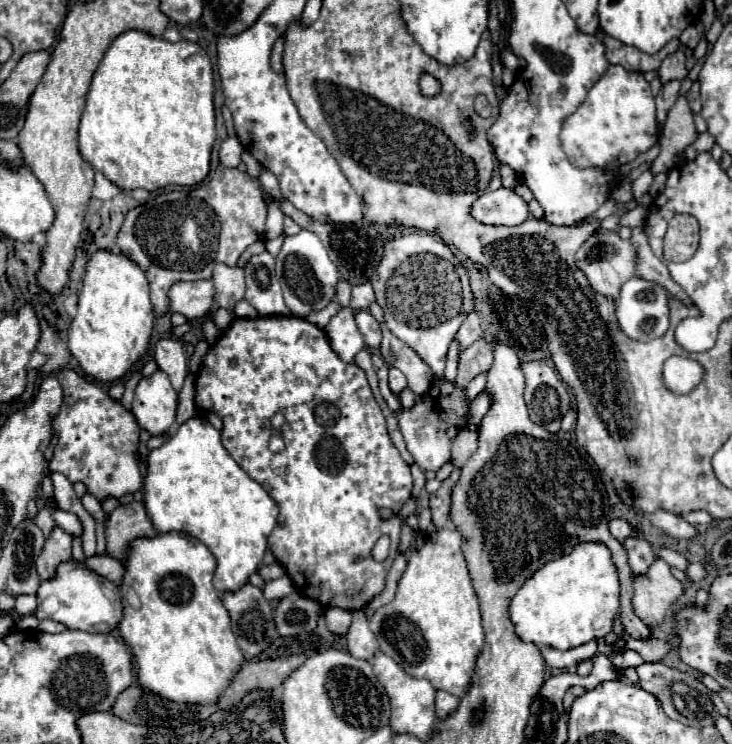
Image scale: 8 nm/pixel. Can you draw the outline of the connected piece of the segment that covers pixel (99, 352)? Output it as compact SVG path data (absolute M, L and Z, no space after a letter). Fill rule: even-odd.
M97 251L87 263L83 289L79 293L79 311L69 327L69 339L67 339L69 353L79 361L83 373L101 383L113 383L125 377L129 369L135 367L147 355L153 325L155 325L155 313L149 301L149 283L143 269L139 269L139 265L135 265L125 255L115 255L111 251Z

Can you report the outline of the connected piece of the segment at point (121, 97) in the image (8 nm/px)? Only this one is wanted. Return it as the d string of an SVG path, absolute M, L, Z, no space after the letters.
M139 29L125 31L111 43L111 47L107 49L105 57L101 59L101 63L93 75L93 81L91 81L91 87L87 93L87 105L85 105L85 111L81 115L81 125L79 125L79 151L83 155L83 159L93 165L95 171L103 173L109 181L113 181L123 191L141 189L141 187L149 189L149 191L156 191L165 185L197 185L209 173L209 157L211 157L211 147L215 141L213 91L215 91L215 85L213 85L213 67L211 67L209 55L197 43L193 43L193 41L171 43L171 41L165 41L161 37L153 37L153 35L139 31Z

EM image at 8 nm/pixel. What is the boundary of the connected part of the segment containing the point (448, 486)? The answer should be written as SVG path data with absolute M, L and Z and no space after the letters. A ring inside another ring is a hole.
M455 469L455 471L441 483L439 491L429 497L429 501L431 501L431 513L433 513L433 525L435 525L437 529L441 529L441 527L447 523L447 519L449 519L451 489L455 487L455 483L457 483L457 479L459 479L459 473L461 473L461 471Z

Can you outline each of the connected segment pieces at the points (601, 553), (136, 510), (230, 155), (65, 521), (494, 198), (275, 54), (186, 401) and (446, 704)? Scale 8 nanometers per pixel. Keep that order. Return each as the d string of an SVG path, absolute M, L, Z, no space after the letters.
M603 543L575 545L571 553L537 569L513 597L509 615L515 633L537 647L573 649L605 637L619 613L619 577L611 551Z
M131 501L119 505L107 519L107 553L119 561L127 557L127 545L135 541L135 537L155 537L157 531L147 517L145 505Z
M227 137L221 145L221 163L225 167L237 167L241 163L241 153L243 153L243 145L239 143L237 137Z
M53 511L53 519L59 525L59 529L63 529L65 533L71 533L73 537L81 537L83 535L83 523L75 513L67 513L67 511Z
M499 187L497 191L487 191L481 195L471 215L487 225L521 225L529 217L529 207L523 197L519 197L513 189Z
M279 37L273 45L273 51L271 51L271 67L273 71L281 73L283 71L283 39Z
M189 375L183 383L183 389L179 393L179 423L185 423L187 419L197 415L197 409L193 405L193 395L195 395L195 385L193 385L193 375Z
M439 691L437 693L437 703L435 703L435 711L437 711L437 717L439 719L445 719L449 717L451 713L455 713L459 705L459 697L451 695L451 693L445 693L445 691Z

